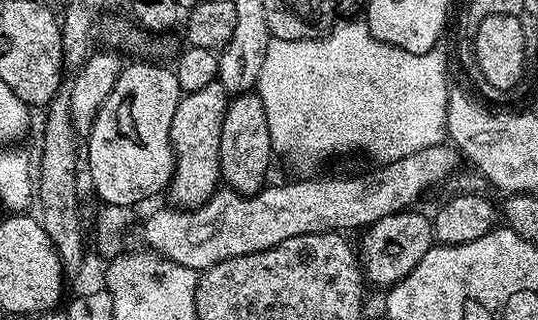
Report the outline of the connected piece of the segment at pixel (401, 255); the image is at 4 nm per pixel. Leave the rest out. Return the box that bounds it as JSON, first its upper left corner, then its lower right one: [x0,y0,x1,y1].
[362,207,434,287]

